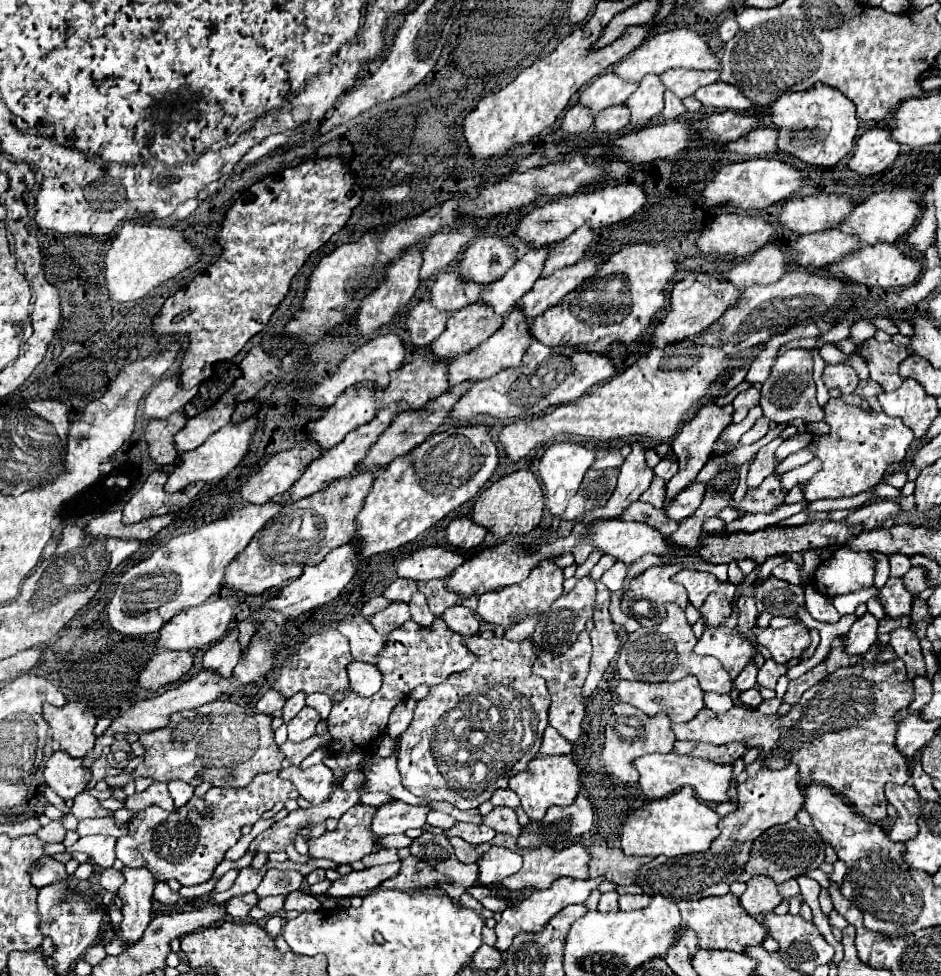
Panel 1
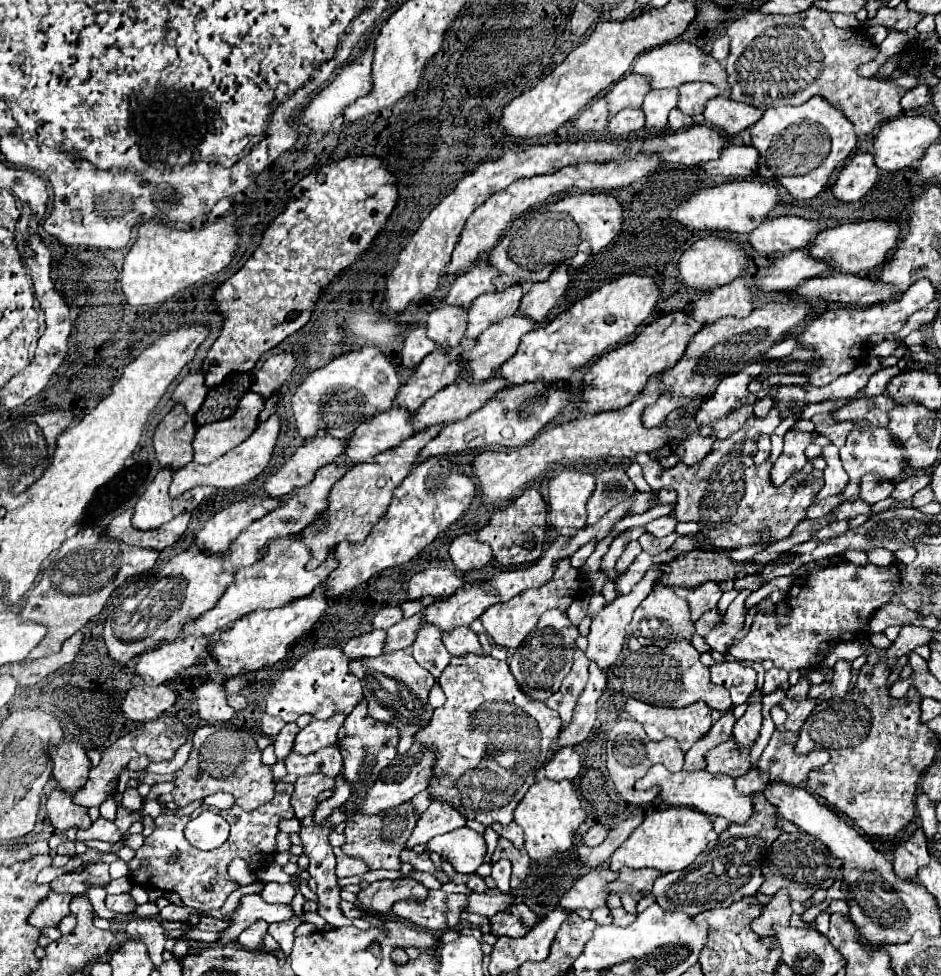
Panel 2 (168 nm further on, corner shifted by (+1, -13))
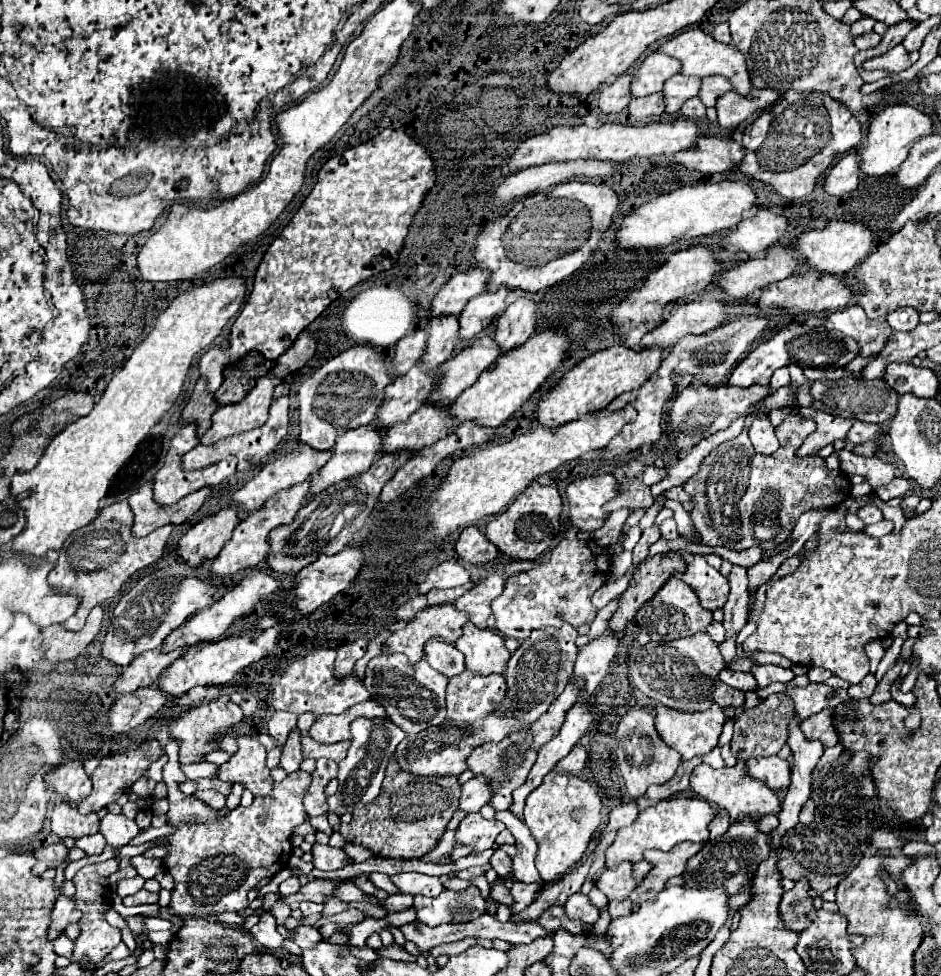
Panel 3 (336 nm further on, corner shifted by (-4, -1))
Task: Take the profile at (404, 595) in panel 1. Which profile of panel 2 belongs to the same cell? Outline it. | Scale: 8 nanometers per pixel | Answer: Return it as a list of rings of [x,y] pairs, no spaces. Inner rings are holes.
[[[421,598],[421,600],[407,600],[407,602],[403,602],[399,608],[403,610],[403,616],[413,616],[415,612],[419,612],[419,610],[423,610],[423,608],[427,608],[429,604],[433,604],[435,602],[435,598]]]

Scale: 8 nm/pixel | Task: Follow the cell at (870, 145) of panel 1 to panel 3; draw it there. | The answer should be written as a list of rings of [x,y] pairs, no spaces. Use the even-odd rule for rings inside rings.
[[[846,154],[842,160],[838,160],[830,168],[828,176],[824,178],[822,188],[824,188],[826,194],[842,196],[846,192],[856,190],[858,176],[860,176],[860,170],[858,170],[858,154]]]

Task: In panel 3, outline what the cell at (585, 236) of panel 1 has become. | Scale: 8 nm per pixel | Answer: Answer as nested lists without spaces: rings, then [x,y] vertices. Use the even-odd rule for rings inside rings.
[[[524,294],[498,318],[494,332],[494,342],[500,348],[500,354],[522,346],[536,330],[536,302],[530,294]]]

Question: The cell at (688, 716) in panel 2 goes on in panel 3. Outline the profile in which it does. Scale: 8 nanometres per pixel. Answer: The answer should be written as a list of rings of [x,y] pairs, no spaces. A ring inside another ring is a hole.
[[[658,706],[654,710],[656,710],[656,728],[660,732],[660,738],[664,738],[668,746],[678,750],[682,754],[682,760],[704,756],[718,746],[718,740],[726,722],[724,710],[720,710],[718,706],[712,706],[712,710],[708,712],[696,712],[696,714],[680,714],[678,710],[668,710],[664,706]]]

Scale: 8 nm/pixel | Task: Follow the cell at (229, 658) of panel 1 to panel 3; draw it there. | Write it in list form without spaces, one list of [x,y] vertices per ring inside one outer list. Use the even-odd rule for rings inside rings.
[[[218,698],[212,702],[202,704],[200,708],[190,708],[188,712],[184,712],[176,722],[170,724],[168,732],[170,736],[178,742],[180,746],[180,762],[182,764],[192,764],[192,762],[202,762],[206,754],[220,750],[218,744],[218,736],[216,734],[224,734],[228,732],[232,726],[236,726],[242,720],[242,710],[240,706],[236,706],[234,702],[230,702],[228,698]]]

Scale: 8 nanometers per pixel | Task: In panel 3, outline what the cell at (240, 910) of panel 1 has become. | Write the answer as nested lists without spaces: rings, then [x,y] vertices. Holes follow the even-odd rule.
[[[262,914],[260,922],[256,926],[250,928],[250,934],[264,946],[264,948],[270,948],[270,950],[278,950],[284,942],[284,936],[278,932],[276,928],[276,920],[272,914]]]

